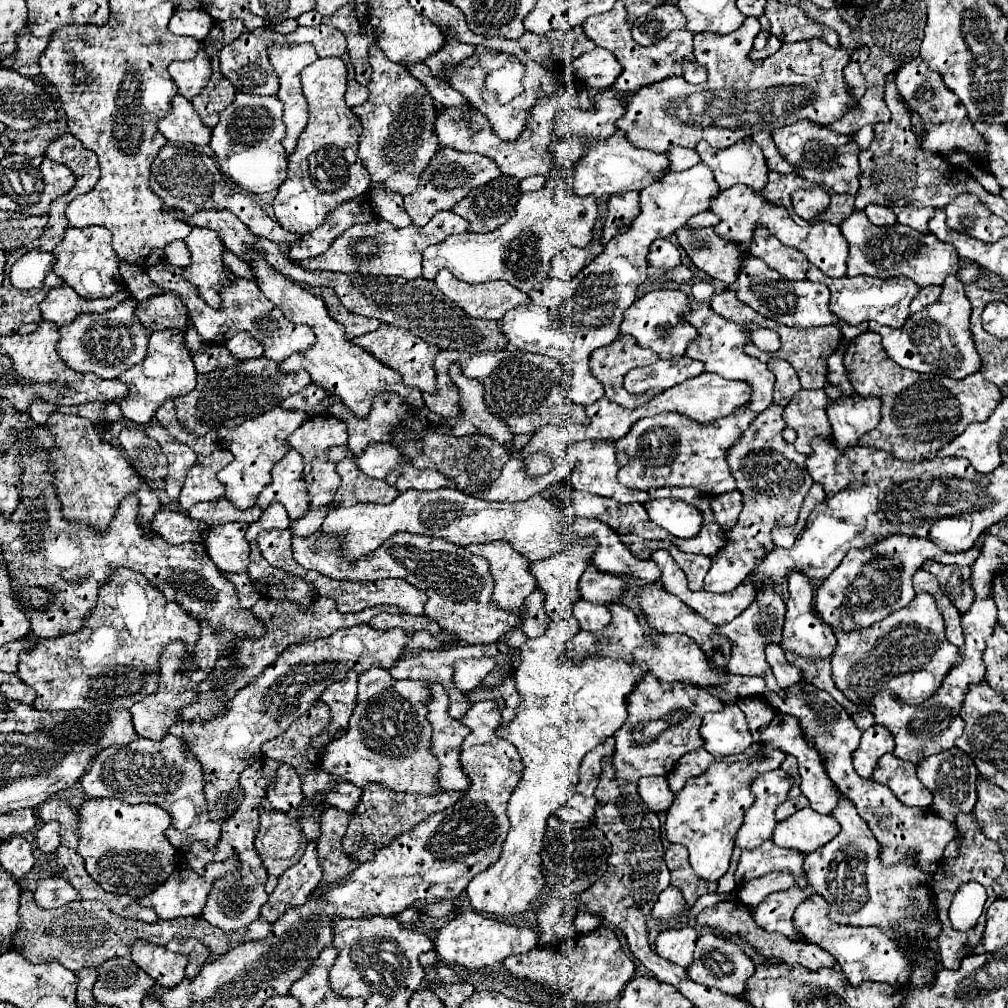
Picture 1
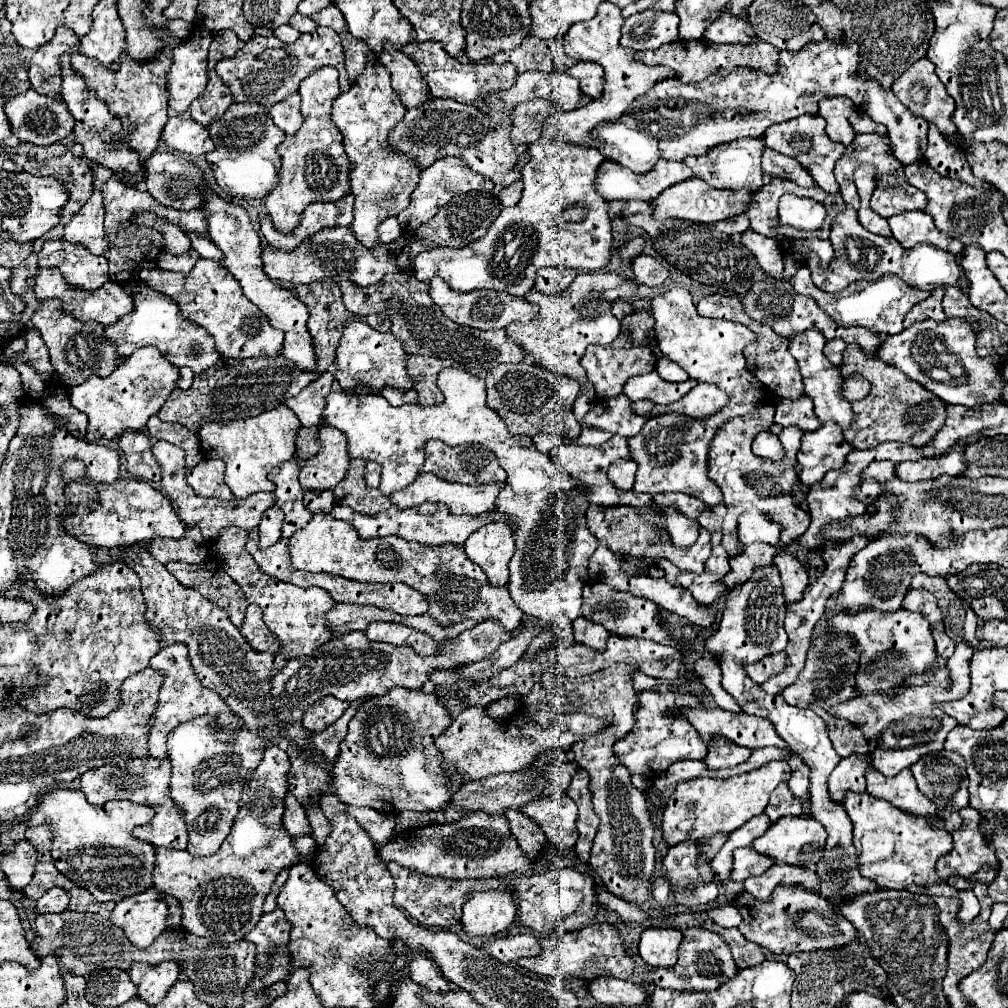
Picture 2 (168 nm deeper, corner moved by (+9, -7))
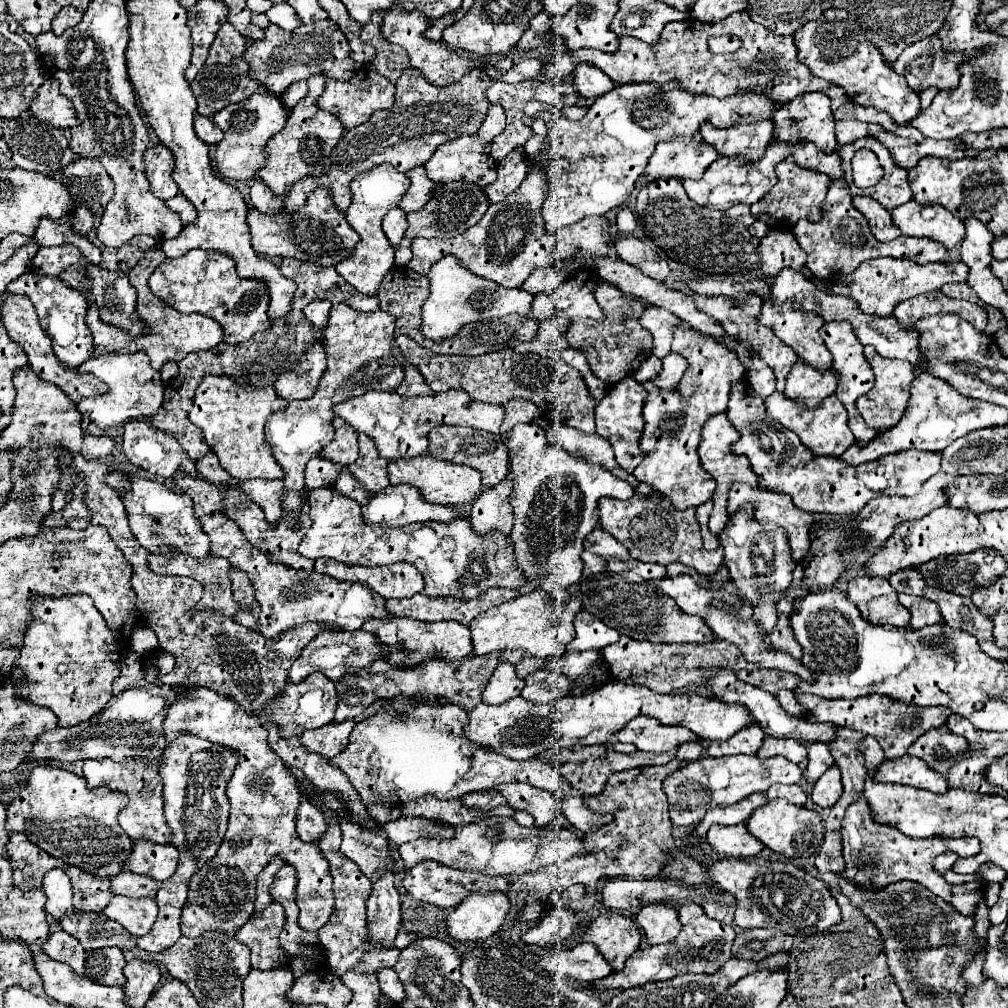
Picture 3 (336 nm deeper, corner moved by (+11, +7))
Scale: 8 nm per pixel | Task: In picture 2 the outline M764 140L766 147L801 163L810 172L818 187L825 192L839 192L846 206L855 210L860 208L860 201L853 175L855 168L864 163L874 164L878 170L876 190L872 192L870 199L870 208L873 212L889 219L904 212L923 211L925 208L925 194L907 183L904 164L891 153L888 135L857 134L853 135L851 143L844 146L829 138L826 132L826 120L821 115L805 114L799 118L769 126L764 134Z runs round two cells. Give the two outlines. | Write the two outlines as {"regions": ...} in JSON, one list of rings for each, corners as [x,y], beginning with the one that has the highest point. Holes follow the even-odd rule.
{"regions":[[[[805,114],[787,122],[773,124],[773,126],[767,128],[764,134],[764,140],[766,147],[772,148],[776,152],[789,156],[797,160],[798,163],[801,163],[810,172],[811,177],[815,180],[818,187],[825,190],[825,192],[839,192],[834,169],[836,161],[840,160],[846,146],[839,142],[834,142],[834,140],[829,138],[826,132],[826,120],[821,115]]],[[[874,134],[853,135],[851,143],[845,147],[845,152],[842,152],[840,160],[836,161],[834,175],[839,187],[839,193],[843,197],[846,206],[850,206],[855,210],[860,208],[853,175],[855,168],[864,163],[874,164],[878,170],[876,190],[872,192],[870,199],[870,208],[873,212],[889,219],[890,217],[904,214],[904,212],[923,211],[926,205],[925,194],[917,191],[917,188],[907,183],[904,164],[899,162],[891,153],[888,135],[879,136]]]]}

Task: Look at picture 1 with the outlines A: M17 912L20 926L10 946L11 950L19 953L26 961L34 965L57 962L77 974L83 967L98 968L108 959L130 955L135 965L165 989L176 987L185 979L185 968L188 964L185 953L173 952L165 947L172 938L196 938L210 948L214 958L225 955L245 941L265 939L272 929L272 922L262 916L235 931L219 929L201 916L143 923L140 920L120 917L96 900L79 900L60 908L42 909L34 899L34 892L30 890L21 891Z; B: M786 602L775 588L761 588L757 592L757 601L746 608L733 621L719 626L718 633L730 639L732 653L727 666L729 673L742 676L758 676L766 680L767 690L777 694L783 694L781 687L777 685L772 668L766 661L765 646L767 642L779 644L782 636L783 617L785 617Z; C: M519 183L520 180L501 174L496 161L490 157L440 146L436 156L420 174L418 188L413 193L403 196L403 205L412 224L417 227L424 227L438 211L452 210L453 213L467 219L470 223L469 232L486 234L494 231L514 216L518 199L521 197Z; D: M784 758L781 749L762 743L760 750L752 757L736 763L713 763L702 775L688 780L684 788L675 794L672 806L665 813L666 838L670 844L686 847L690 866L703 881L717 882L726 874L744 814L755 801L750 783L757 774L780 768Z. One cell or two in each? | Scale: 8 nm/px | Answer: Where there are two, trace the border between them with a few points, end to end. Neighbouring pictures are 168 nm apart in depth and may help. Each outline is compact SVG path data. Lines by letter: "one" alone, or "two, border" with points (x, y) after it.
A: two, border (164, 946), (144, 938), (138, 938), (130, 946), (130, 954)
B: one
C: two, border (500, 174), (470, 190), (450, 209)
D: one

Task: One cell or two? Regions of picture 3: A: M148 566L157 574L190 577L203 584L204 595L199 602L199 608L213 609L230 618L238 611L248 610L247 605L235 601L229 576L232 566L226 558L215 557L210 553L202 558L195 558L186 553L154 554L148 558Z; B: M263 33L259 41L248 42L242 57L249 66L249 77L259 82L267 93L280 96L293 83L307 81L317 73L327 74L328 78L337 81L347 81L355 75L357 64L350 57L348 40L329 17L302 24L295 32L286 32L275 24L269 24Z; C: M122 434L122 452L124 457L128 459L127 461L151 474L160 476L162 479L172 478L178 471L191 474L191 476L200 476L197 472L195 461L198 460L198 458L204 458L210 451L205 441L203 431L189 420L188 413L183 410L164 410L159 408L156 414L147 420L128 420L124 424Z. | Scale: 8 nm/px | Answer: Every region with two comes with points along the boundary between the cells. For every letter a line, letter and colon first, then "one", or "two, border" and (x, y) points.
A: one
B: one
C: two, border (146, 420), (158, 429), (170, 433), (179, 443), (184, 453), (194, 463)

